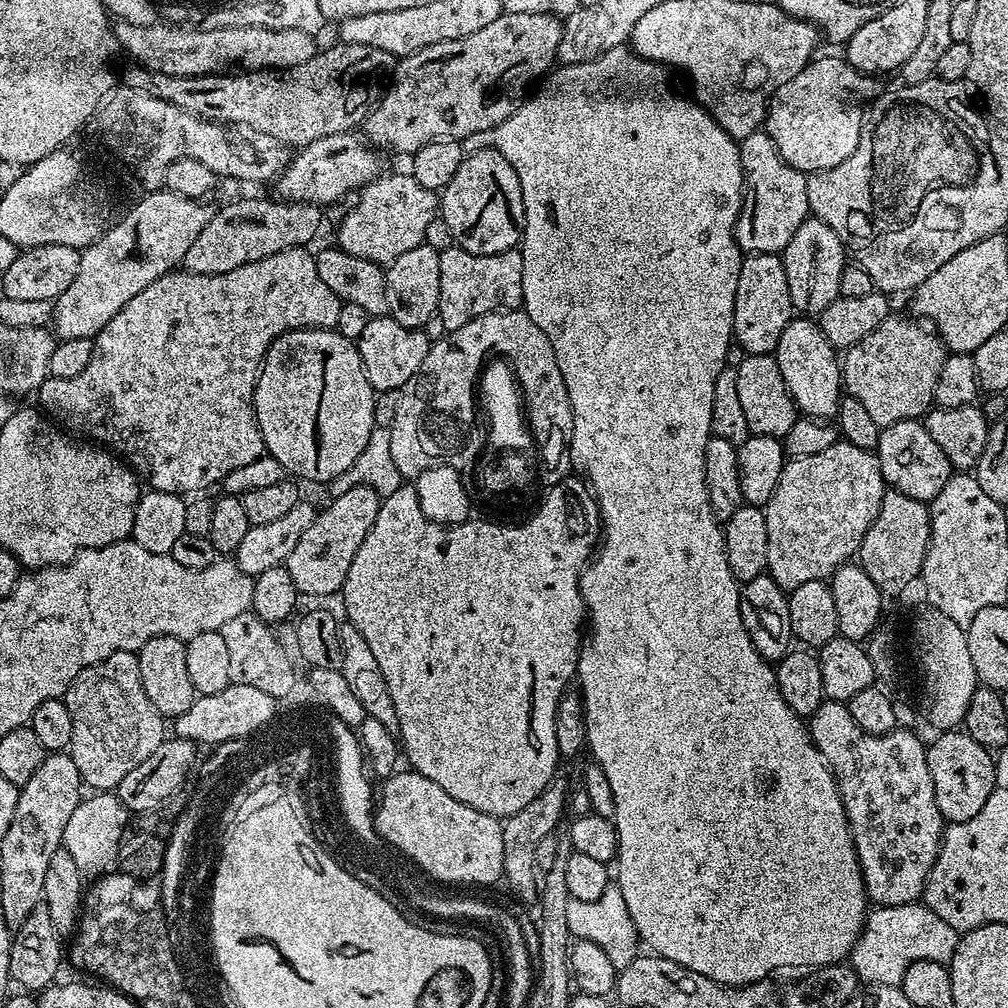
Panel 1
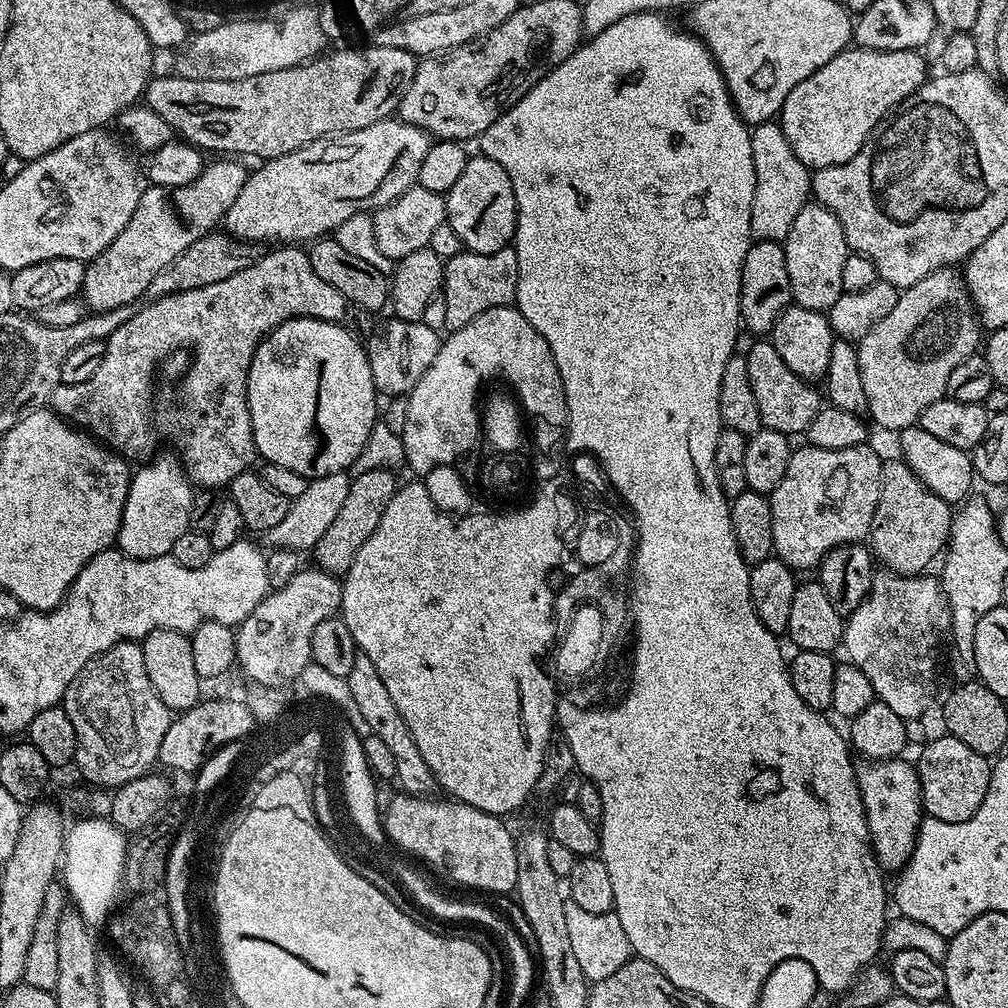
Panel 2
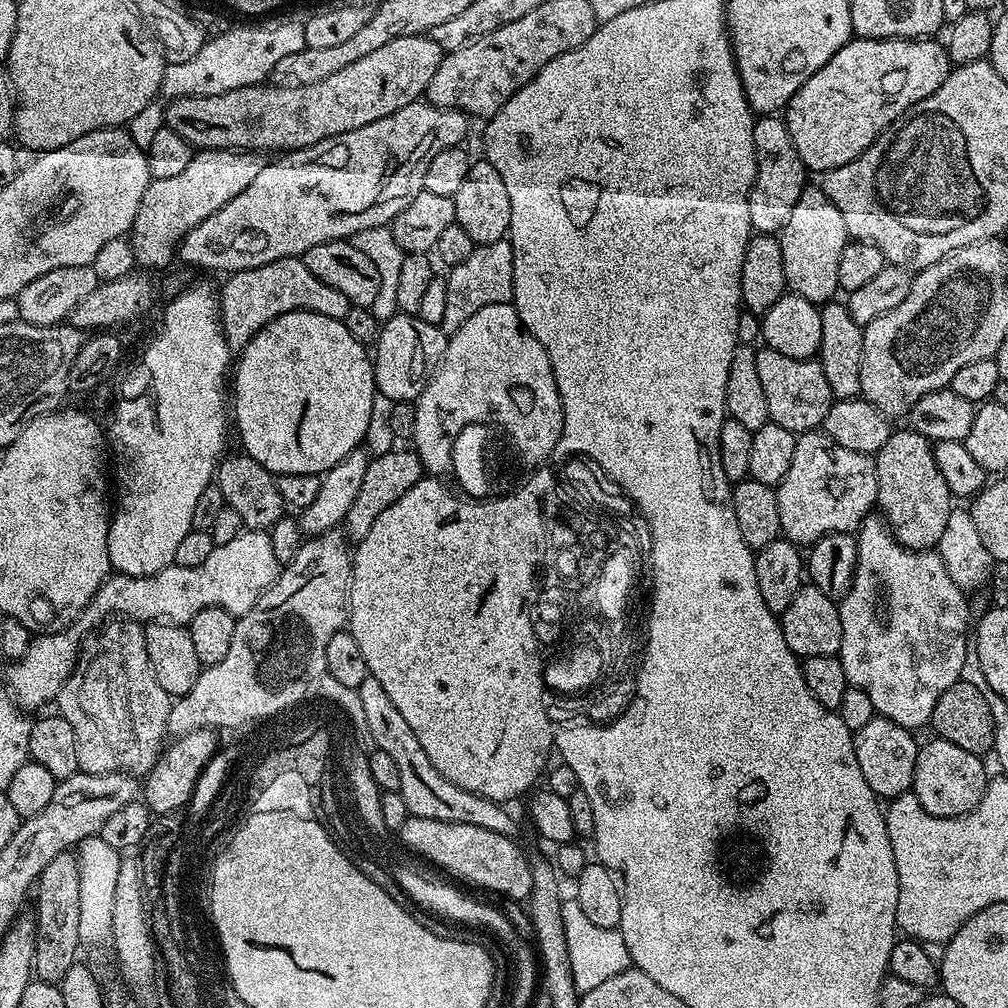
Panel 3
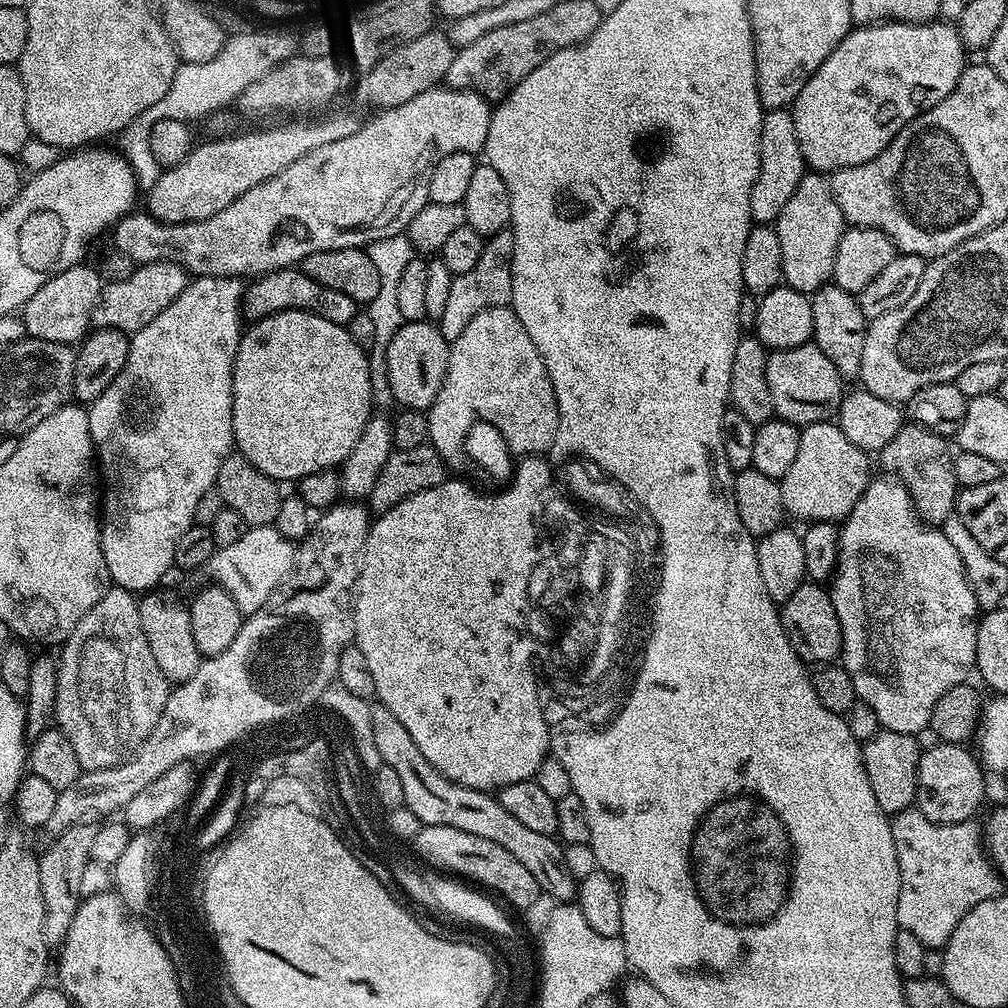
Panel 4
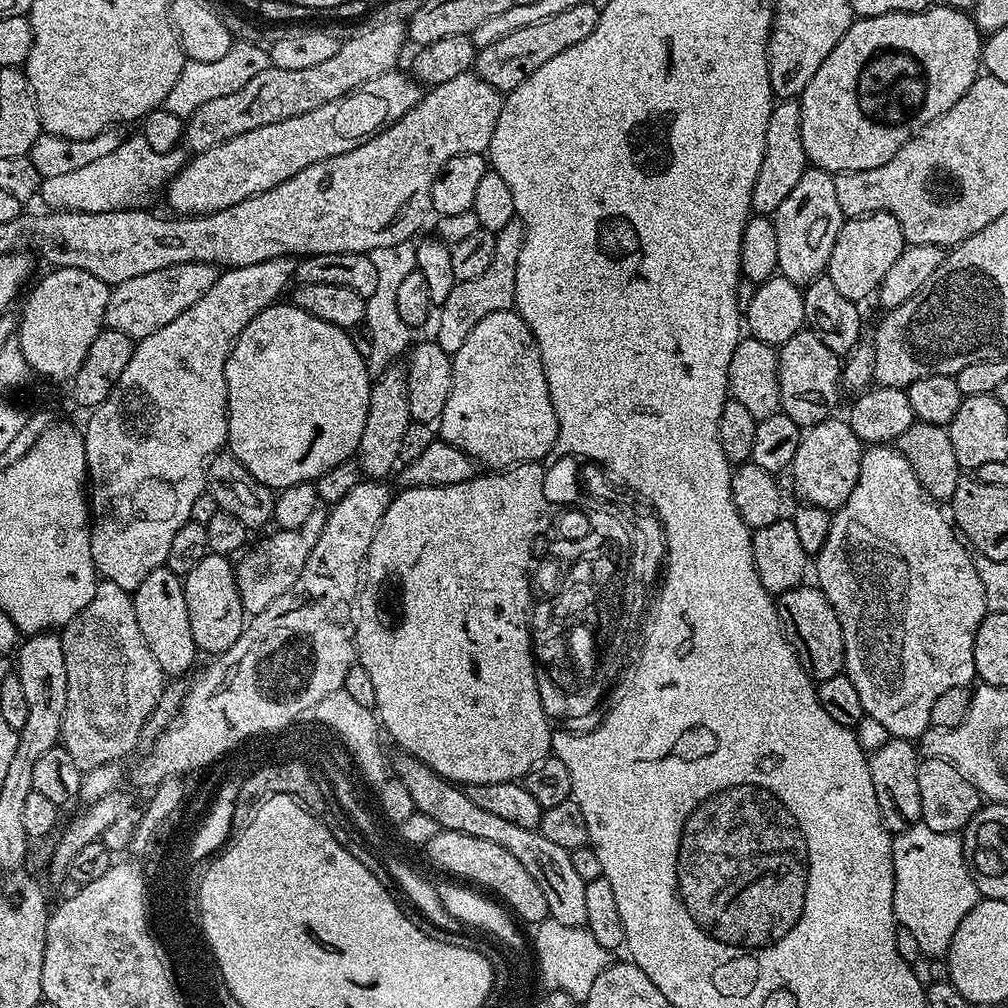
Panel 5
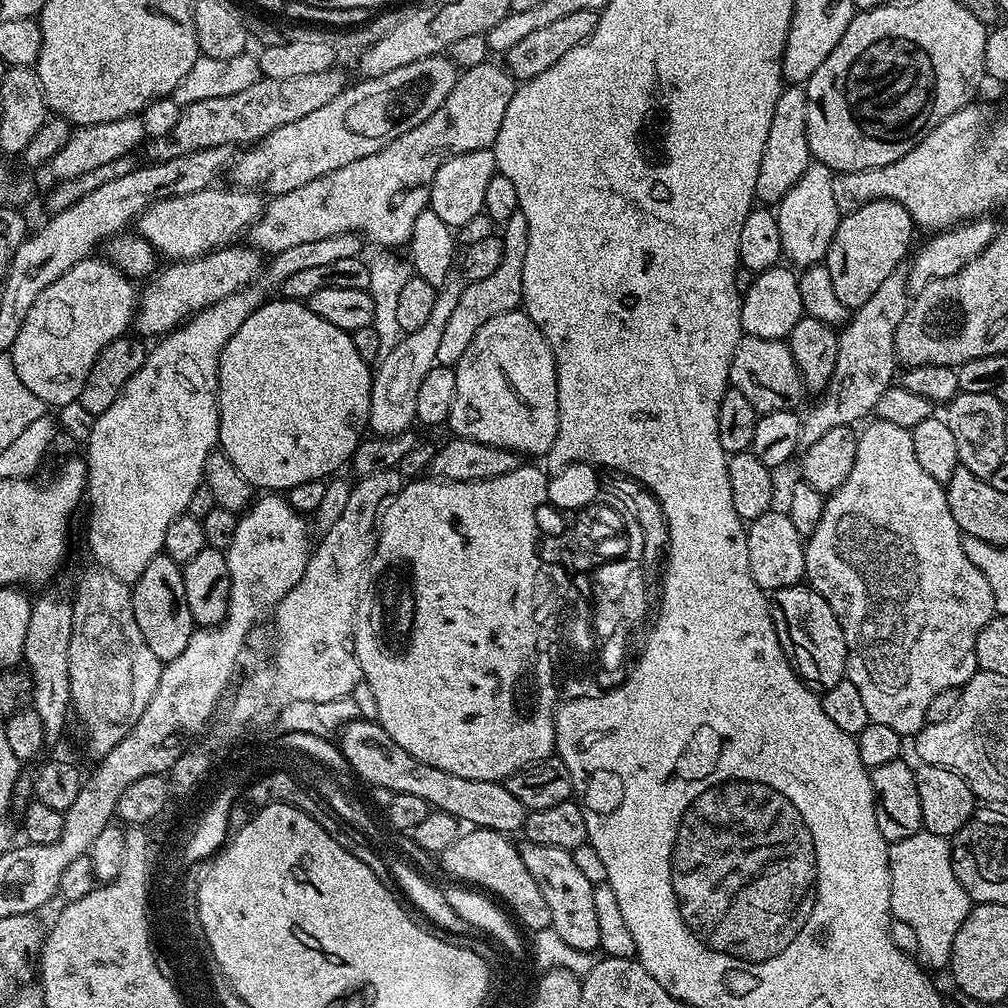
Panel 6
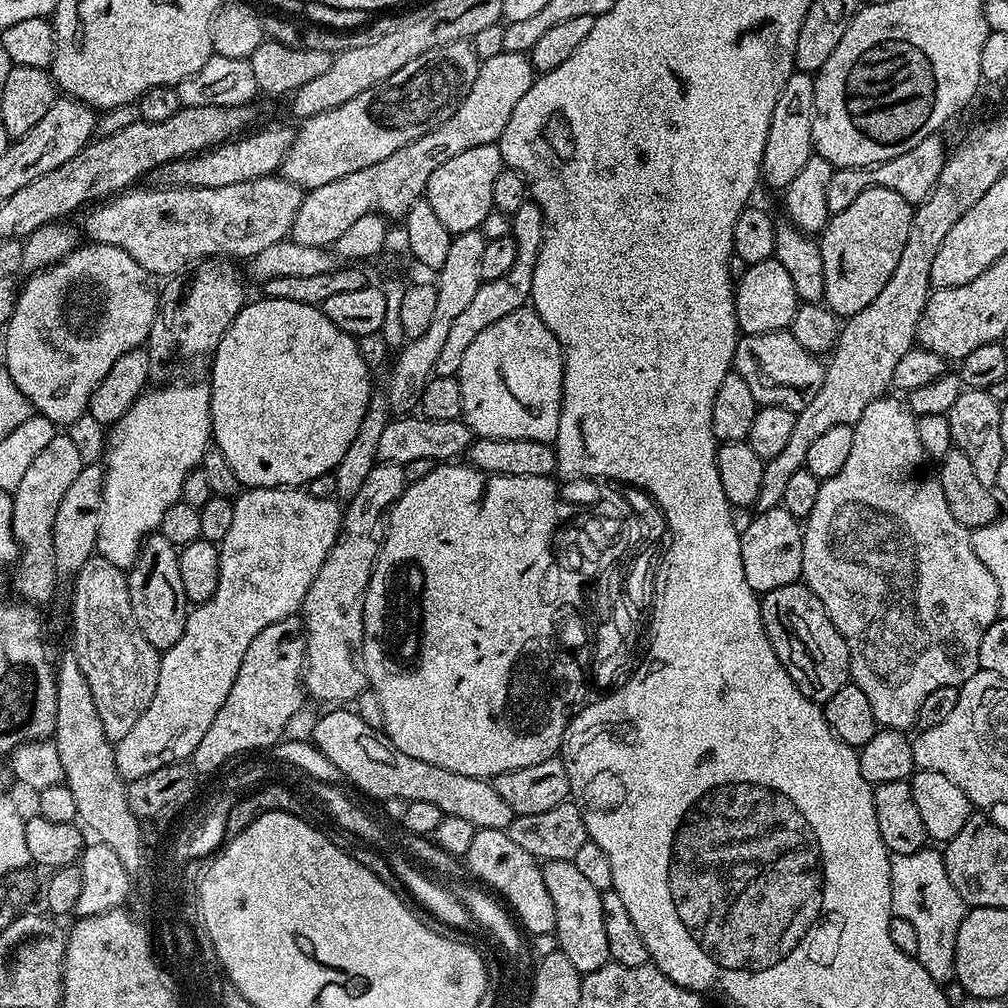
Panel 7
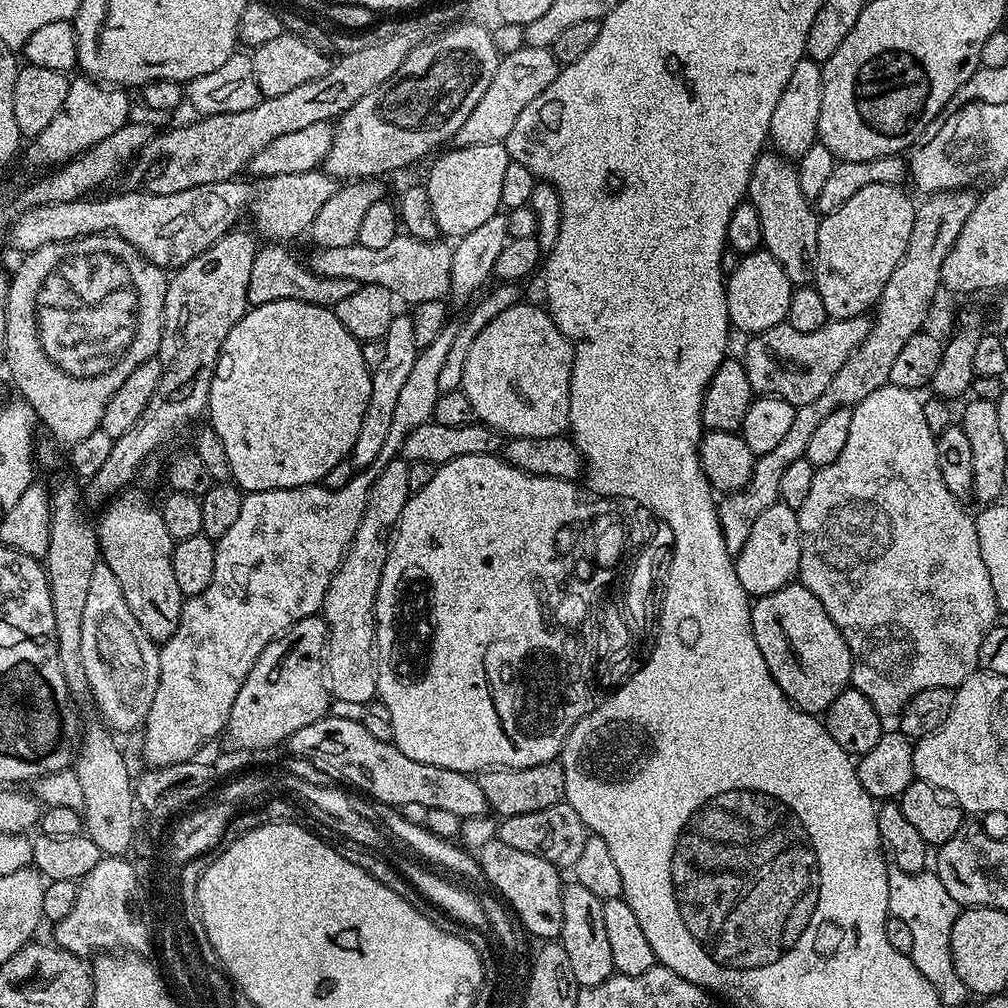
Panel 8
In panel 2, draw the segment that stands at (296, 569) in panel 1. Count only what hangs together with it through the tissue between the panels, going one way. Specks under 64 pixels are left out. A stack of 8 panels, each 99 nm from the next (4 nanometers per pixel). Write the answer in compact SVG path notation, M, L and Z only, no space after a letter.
M379 468L378 470L366 470L366 474L355 477L349 483L348 497L342 506L342 510L334 522L330 522L330 528L322 534L322 538L317 542L314 555L315 567L323 568L325 572L331 572L333 576L343 577L345 572L350 570L354 562L354 554L374 534L378 522L385 512L386 506L390 506L390 498L394 498L398 487L397 473L390 468Z

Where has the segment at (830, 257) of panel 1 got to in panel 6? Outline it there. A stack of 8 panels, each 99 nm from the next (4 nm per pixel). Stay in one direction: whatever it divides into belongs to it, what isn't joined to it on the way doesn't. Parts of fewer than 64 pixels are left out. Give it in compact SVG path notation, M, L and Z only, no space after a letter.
M809 162L806 170L802 170L802 178L790 186L790 194L775 205L774 211L778 230L782 234L783 259L800 270L821 263L827 257L842 215L838 202L834 202L832 169L825 164Z

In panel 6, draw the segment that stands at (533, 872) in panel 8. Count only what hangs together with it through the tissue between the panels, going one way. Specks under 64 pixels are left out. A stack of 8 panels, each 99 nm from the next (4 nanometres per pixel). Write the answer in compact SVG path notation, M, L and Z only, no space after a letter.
M485 828L464 830L451 846L446 846L446 850L439 853L438 860L454 879L461 880L461 885L475 886L496 898L501 896L508 903L507 911L533 933L551 928L550 906L546 906L546 898L542 898L538 882L534 882L530 870L526 870L526 862L522 862L519 847L508 840L511 839L503 832Z

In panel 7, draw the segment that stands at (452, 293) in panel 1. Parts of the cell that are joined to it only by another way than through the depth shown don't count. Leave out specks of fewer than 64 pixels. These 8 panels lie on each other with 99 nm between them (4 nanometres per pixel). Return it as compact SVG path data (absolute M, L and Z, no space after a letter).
M529 198L514 210L512 215L512 230L510 235L516 243L516 257L514 266L502 274L502 278L494 278L481 283L476 295L468 303L466 310L454 319L454 324L450 327L450 334L447 335L446 342L439 353L436 364L435 375L456 376L462 366L462 358L466 355L466 349L498 318L506 318L506 314L514 314L520 308L525 307L532 299L532 287L534 286L534 266L538 262L538 250L542 248L542 234L544 233L544 219L542 210Z

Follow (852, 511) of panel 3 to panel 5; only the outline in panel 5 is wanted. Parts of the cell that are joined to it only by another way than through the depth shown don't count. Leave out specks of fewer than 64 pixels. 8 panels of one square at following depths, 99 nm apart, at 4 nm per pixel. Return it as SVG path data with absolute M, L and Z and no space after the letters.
M836 419L818 422L801 435L790 469L792 484L801 496L799 499L803 503L829 510L841 508L846 498L850 498L850 493L858 482L858 470L866 451L854 430L850 430L847 419Z

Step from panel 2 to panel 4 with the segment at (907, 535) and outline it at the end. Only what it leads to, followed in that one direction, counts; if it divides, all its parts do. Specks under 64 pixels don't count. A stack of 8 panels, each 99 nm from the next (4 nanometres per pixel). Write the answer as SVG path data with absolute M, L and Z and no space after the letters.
M908 422L878 453L878 460L884 463L884 468L888 471L885 473L898 477L904 489L910 494L916 513L920 515L921 520L933 526L943 525L944 519L953 515L956 507L958 485L952 465L954 452L950 444L948 449L948 444L949 441L945 437L934 434L920 424Z

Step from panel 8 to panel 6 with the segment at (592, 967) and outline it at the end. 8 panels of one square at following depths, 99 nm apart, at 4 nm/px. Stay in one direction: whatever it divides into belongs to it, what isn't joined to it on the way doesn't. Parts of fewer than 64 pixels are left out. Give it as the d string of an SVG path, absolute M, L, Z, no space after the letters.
M524 840L519 850L526 870L530 870L534 882L538 882L538 890L542 890L542 898L546 898L546 906L550 906L551 928L574 950L595 953L600 943L598 917L594 911L594 885L579 872L572 854L558 846L538 846L538 842L529 840Z

